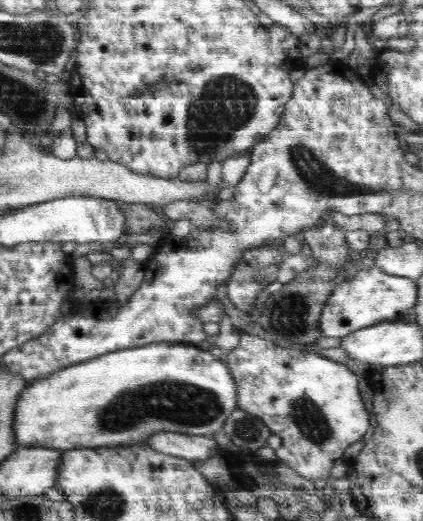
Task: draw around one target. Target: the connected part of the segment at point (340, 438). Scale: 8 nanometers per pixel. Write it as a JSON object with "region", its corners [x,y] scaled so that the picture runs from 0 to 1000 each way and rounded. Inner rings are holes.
{"region":[[[572,641],[563,664],[537,679],[534,699],[558,731],[565,783],[615,802],[645,833],[667,843],[664,856],[650,864],[657,883],[733,923],[778,917],[785,894],[804,879],[811,881],[813,864],[839,848],[856,846],[875,821],[872,793],[846,750],[846,722],[813,697],[740,676],[662,666],[600,643]]]}

